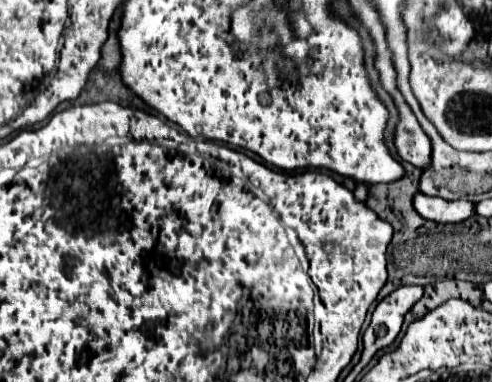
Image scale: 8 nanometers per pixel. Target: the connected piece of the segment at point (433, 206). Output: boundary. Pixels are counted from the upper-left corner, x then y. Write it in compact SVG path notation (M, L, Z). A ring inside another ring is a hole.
M417 193L413 203L421 217L437 221L437 223L459 223L459 221L465 221L471 215L475 215L475 203L469 203L467 199L447 201L441 197Z

